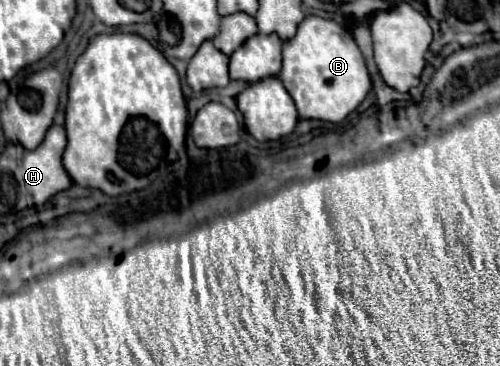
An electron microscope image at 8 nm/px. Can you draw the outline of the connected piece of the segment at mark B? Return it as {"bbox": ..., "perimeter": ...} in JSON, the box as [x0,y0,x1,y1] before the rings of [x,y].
{"bbox":[279,16,371,122],"perimeter":[[[307,16],[297,34],[283,44],[283,68],[279,80],[295,100],[299,118],[343,122],[371,90],[369,72],[351,32],[333,20]]]}

